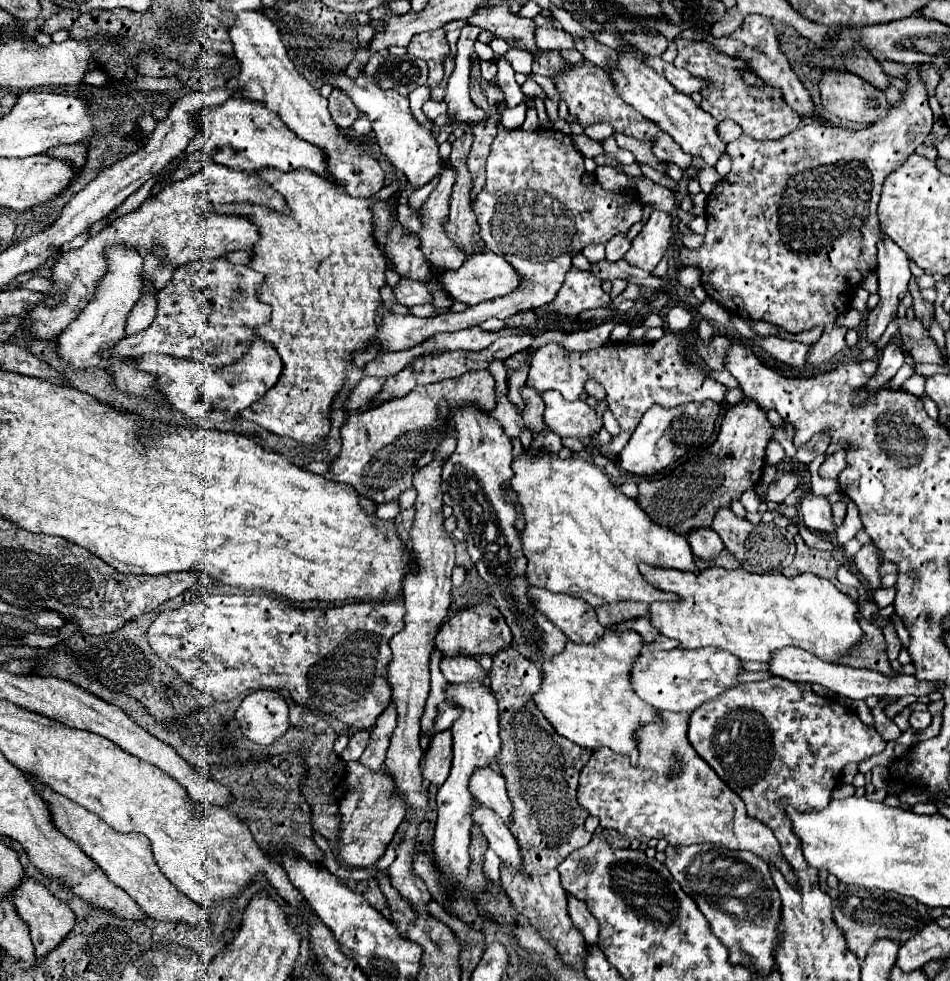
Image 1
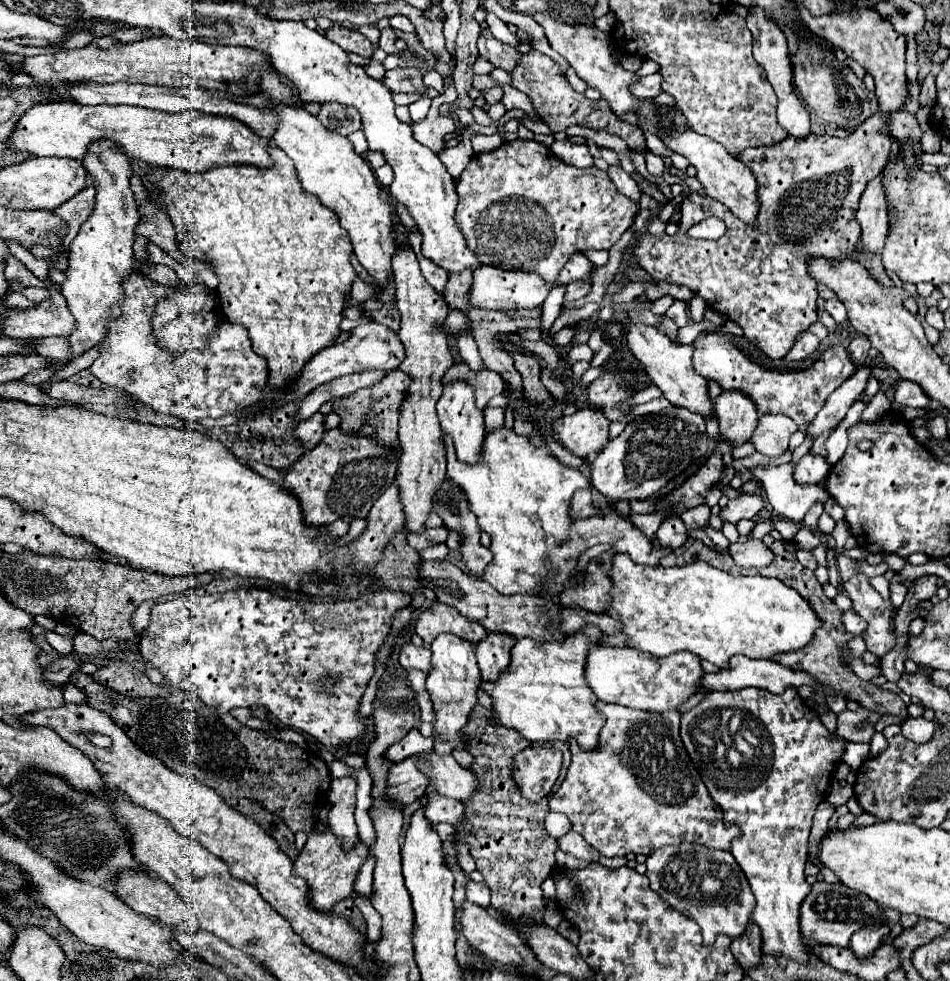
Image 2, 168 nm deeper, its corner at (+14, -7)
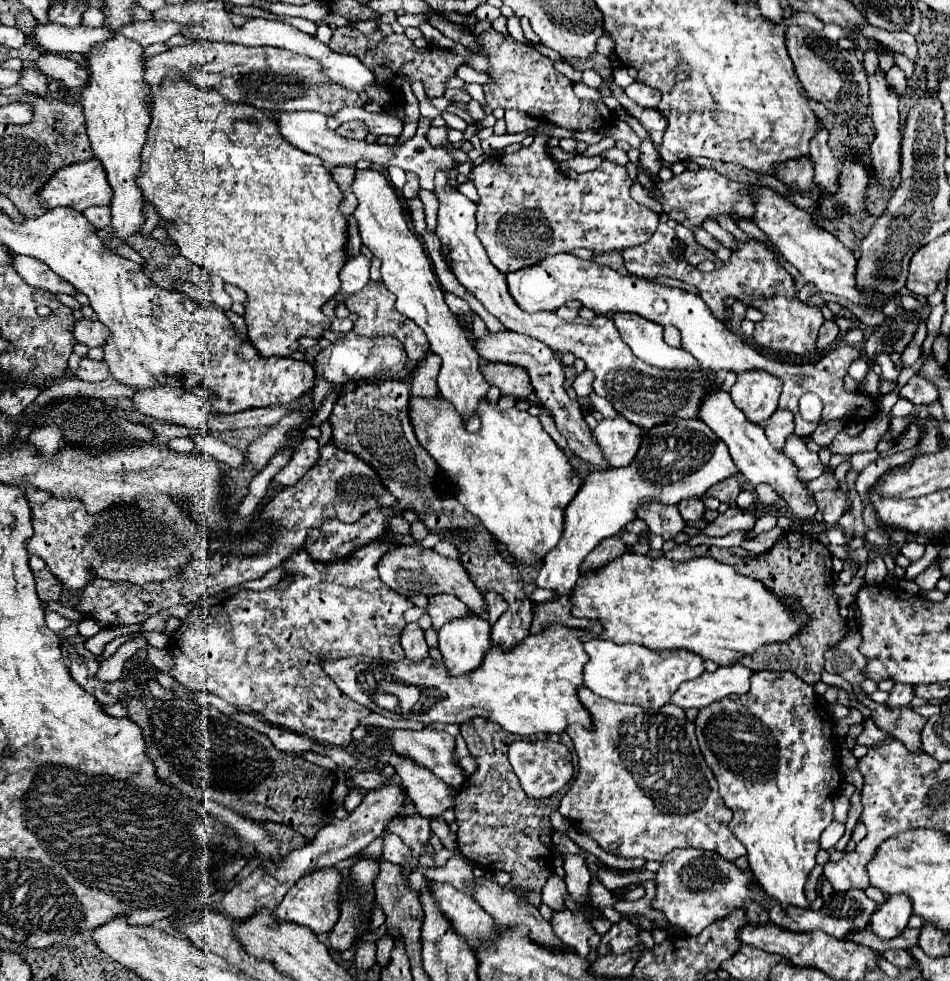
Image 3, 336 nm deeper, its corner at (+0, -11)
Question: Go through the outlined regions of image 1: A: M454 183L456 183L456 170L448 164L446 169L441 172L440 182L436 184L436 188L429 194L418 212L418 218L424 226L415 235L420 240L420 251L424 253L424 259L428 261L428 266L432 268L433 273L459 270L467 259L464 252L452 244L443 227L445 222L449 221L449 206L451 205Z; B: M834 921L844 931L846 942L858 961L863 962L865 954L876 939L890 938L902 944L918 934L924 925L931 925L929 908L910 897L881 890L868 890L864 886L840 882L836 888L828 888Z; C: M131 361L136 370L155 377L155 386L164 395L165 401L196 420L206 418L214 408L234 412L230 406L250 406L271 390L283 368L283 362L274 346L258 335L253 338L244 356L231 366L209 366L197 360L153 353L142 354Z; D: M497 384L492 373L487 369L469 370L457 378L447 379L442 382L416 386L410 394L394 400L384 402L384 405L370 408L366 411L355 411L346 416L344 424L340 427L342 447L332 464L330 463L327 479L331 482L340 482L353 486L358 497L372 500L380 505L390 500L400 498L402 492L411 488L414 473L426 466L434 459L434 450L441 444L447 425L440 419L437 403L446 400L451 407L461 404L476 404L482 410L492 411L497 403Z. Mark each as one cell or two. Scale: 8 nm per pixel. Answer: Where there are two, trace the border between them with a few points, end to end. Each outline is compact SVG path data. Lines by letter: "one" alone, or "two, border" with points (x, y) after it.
A: one
B: one
C: one
D: one

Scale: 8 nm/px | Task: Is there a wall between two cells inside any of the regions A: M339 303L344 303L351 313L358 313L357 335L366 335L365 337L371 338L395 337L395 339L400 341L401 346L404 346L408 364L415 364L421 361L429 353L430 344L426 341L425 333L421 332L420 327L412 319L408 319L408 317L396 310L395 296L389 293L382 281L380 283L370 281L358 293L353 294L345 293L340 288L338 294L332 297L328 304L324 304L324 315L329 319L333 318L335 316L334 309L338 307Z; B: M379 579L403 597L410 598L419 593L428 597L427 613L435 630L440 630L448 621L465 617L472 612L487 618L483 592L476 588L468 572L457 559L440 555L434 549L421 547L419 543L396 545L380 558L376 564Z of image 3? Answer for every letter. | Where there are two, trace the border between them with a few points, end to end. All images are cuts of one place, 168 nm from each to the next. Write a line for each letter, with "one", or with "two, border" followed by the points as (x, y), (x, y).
A: one
B: two, border (428, 598), (432, 594), (439, 592), (451, 593), (457, 596), (471, 611)

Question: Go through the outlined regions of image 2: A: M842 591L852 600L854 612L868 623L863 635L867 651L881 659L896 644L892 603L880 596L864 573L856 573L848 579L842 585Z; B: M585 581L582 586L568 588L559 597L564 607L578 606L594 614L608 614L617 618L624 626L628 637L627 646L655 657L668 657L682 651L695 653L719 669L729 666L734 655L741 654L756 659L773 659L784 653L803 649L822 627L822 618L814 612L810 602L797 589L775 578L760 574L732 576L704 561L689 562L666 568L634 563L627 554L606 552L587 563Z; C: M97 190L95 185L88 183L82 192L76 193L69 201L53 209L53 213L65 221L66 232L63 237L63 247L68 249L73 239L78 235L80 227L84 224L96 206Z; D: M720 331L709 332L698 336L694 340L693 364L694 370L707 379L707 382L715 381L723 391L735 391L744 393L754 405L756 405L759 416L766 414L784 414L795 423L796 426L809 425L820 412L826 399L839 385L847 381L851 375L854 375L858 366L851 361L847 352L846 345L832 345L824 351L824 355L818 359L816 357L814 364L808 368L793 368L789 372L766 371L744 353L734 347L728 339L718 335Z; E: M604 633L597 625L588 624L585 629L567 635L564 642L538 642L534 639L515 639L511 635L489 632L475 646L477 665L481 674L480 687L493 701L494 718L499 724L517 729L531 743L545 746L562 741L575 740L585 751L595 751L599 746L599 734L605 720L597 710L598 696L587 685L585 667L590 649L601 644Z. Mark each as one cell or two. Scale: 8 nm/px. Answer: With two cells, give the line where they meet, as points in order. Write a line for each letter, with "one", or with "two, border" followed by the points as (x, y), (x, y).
A: one
B: two, border (613, 554), (609, 570), (612, 587), (610, 589), (610, 606), (606, 610), (607, 613)
C: one
D: one
E: two, border (516, 640), (510, 649), (507, 669), (495, 680), (482, 683)

